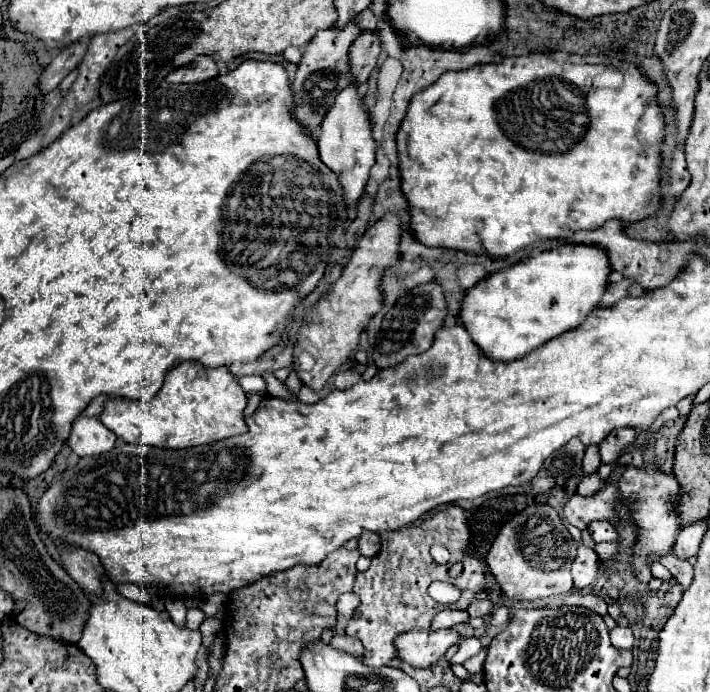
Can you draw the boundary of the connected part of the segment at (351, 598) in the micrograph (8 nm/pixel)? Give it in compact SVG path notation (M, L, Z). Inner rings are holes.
M345 592L339 596L335 608L337 608L337 627L334 630L334 636L345 635L345 626L347 618L351 618L351 614L355 612L355 608L359 606L359 596L355 596L353 592Z

